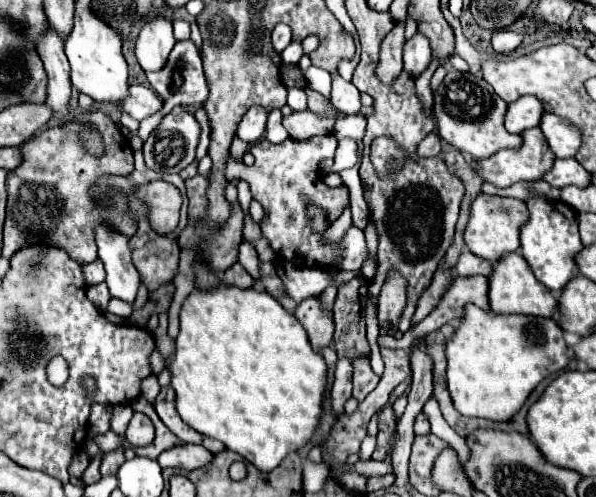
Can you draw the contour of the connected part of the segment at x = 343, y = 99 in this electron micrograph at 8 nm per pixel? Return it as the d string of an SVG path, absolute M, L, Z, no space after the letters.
M341 77L333 79L333 91L331 91L331 99L333 105L337 109L341 109L347 115L357 115L361 109L361 101L359 101L359 91L355 89L353 83L343 81Z

